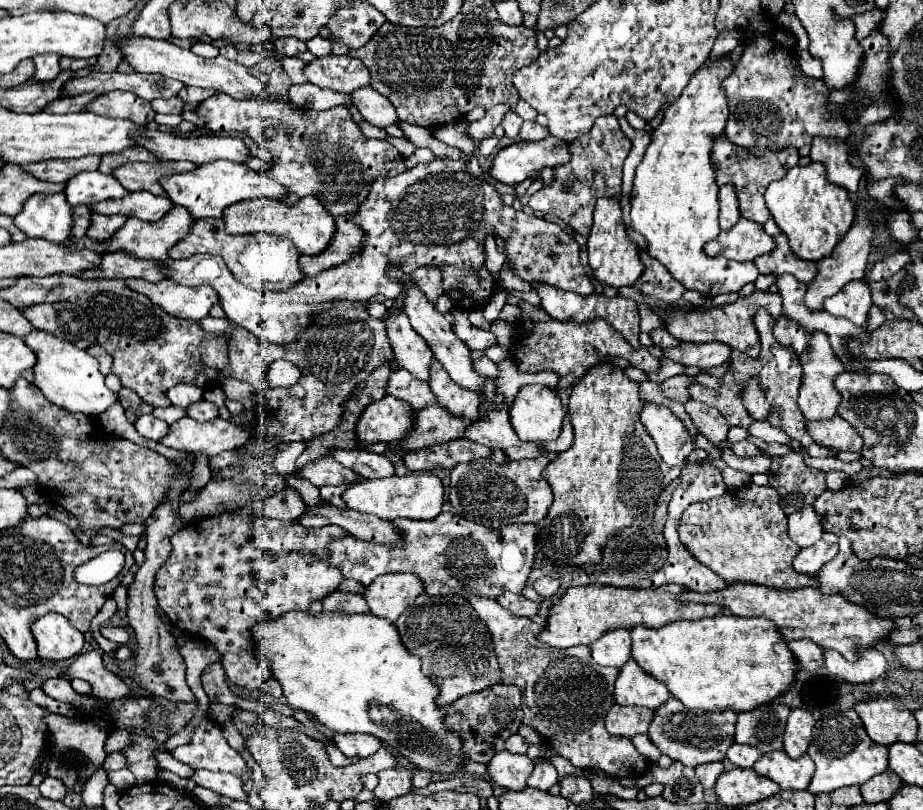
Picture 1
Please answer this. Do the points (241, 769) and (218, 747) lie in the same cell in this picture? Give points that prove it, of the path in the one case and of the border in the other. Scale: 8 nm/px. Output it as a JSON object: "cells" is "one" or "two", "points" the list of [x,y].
{"cells":"one","points":[[227,761]]}

